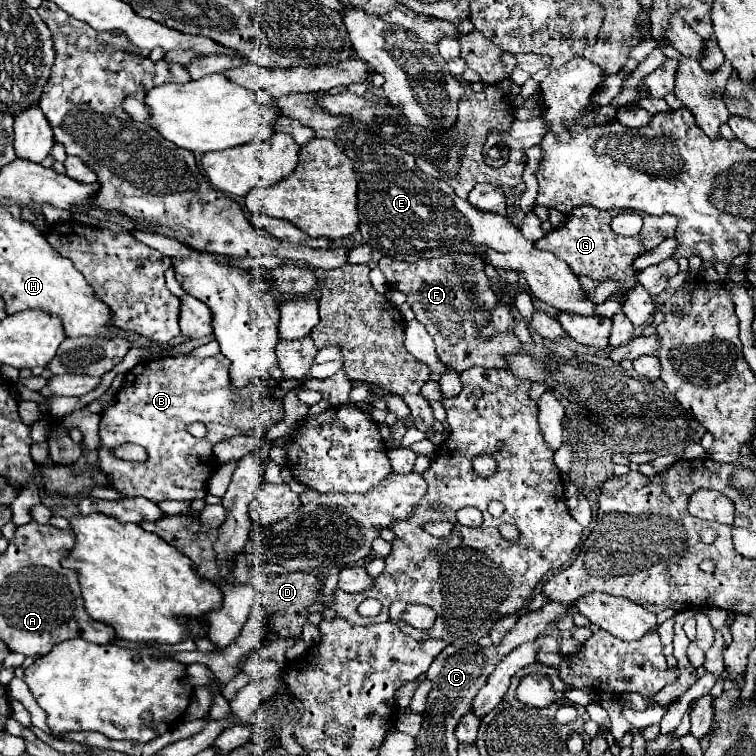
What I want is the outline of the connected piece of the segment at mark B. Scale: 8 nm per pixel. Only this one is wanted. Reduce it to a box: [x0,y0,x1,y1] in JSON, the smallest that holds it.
[100,354,284,502]

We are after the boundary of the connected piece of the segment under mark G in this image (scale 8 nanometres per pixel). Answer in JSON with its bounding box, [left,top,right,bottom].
[536,206,676,296]

